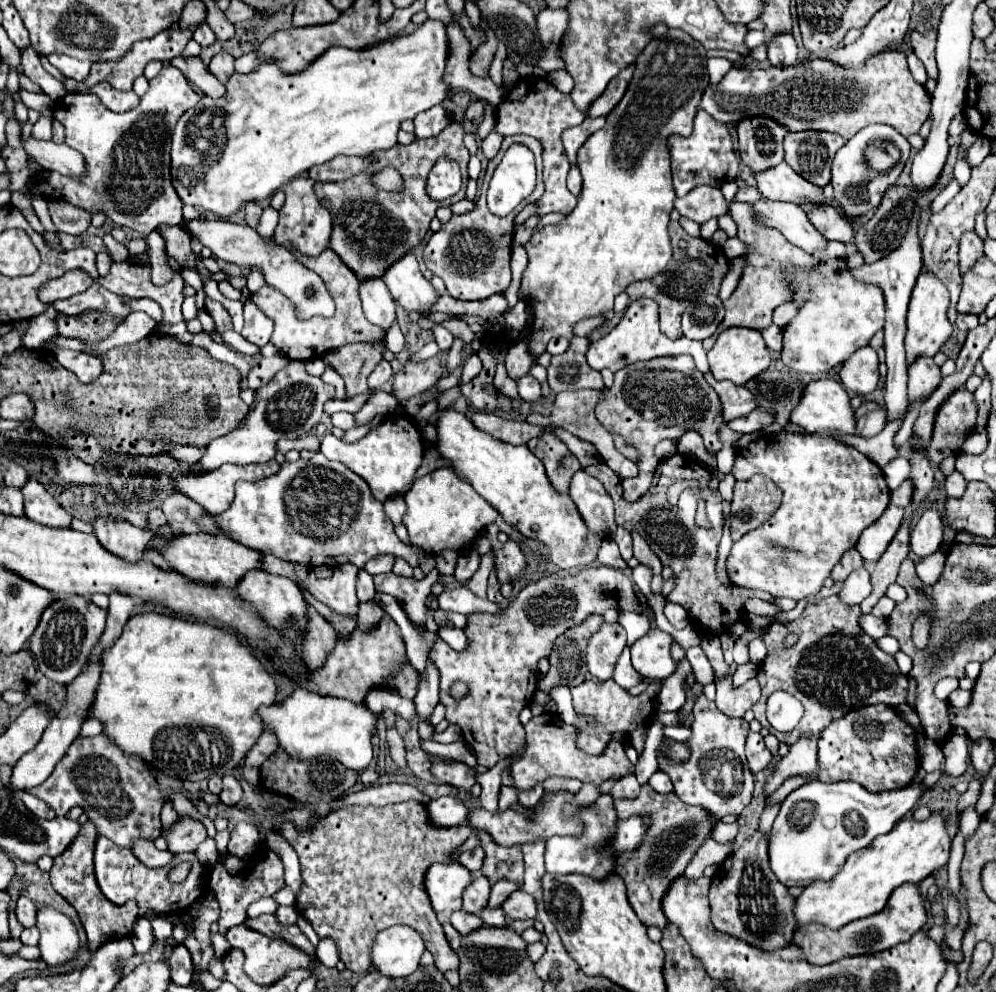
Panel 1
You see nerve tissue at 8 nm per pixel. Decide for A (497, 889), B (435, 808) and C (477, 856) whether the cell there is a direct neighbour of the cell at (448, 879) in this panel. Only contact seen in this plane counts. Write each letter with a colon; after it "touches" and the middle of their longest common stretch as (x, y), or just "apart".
A: apart
B: apart
C: touches (466, 867)

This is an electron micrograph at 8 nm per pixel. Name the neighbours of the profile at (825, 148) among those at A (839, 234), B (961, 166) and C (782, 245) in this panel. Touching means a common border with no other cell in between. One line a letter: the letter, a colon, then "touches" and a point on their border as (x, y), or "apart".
A: apart
B: apart
C: apart

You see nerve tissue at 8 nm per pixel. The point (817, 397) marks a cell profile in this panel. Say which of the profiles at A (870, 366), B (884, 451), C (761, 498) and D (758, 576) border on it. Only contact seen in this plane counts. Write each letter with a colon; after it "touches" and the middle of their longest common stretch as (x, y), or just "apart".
A: touches (845, 387)
B: touches (845, 434)
C: apart
D: touches (820, 432)

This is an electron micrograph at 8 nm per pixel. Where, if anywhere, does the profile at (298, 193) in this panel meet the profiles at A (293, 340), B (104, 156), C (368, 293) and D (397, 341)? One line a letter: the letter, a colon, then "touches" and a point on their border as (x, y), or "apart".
A: touches (307, 255)
B: apart
C: apart
D: apart

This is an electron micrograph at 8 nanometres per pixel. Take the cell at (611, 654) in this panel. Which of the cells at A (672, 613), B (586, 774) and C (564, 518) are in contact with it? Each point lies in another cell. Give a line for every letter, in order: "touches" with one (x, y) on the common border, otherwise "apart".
A: apart
B: apart
C: apart

